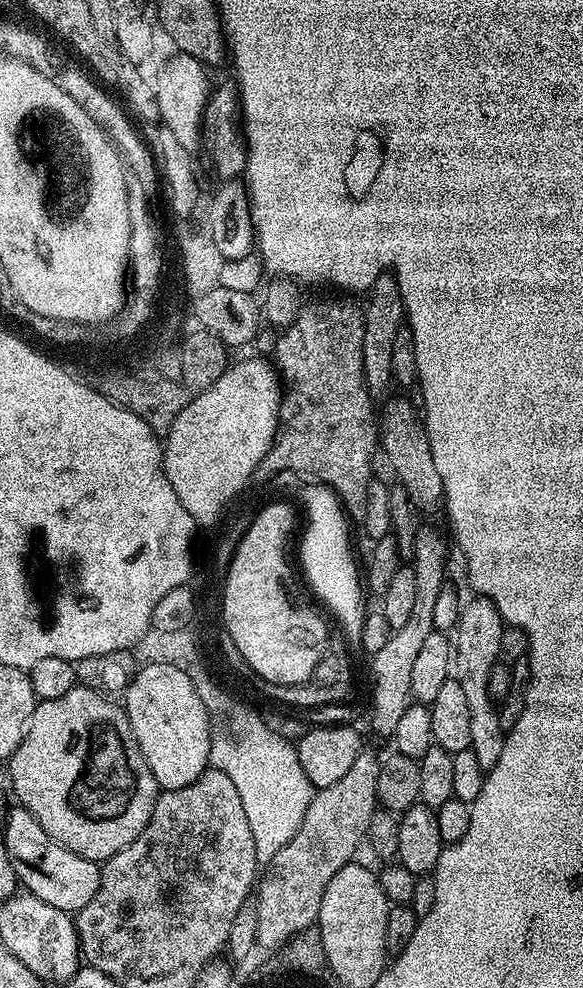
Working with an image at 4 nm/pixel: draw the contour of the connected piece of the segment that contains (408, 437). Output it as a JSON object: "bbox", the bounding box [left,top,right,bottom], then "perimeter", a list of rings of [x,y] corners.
{"bbox":[378,402,444,515],"perimeter":[[[402,402],[392,403],[380,418],[378,442],[381,453],[385,454],[389,466],[400,483],[406,490],[407,497],[421,515],[432,514],[440,510],[444,498],[444,483],[439,477],[438,468],[434,463],[433,451],[430,449],[428,432],[425,430],[421,419],[413,410]]]}

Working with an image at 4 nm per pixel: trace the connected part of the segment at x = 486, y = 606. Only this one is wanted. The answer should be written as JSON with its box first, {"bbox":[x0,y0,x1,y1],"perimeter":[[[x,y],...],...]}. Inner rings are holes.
{"bbox":[454,598,506,774],"perimeter":[[[472,598],[460,610],[460,617],[454,629],[454,679],[462,686],[468,709],[470,709],[470,742],[478,766],[486,774],[498,762],[506,729],[500,721],[497,701],[490,698],[488,683],[490,670],[501,659],[500,647],[504,644],[504,619],[487,598]]]}

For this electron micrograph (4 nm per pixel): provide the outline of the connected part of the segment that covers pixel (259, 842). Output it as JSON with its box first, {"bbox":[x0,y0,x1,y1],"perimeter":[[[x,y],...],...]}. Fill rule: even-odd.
{"bbox":[204,698,314,861],"perimeter":[[[220,698],[204,705],[208,712],[224,716],[219,726],[212,726],[208,755],[211,767],[230,774],[230,782],[234,782],[242,797],[242,806],[246,806],[246,818],[250,821],[250,834],[254,834],[257,861],[272,860],[274,854],[298,834],[298,826],[302,826],[302,818],[306,818],[306,810],[314,795],[310,778],[306,778],[306,770],[300,772],[302,764],[296,764],[296,756],[292,756],[272,732],[264,732],[256,720],[248,720],[240,708],[220,712]]]}

